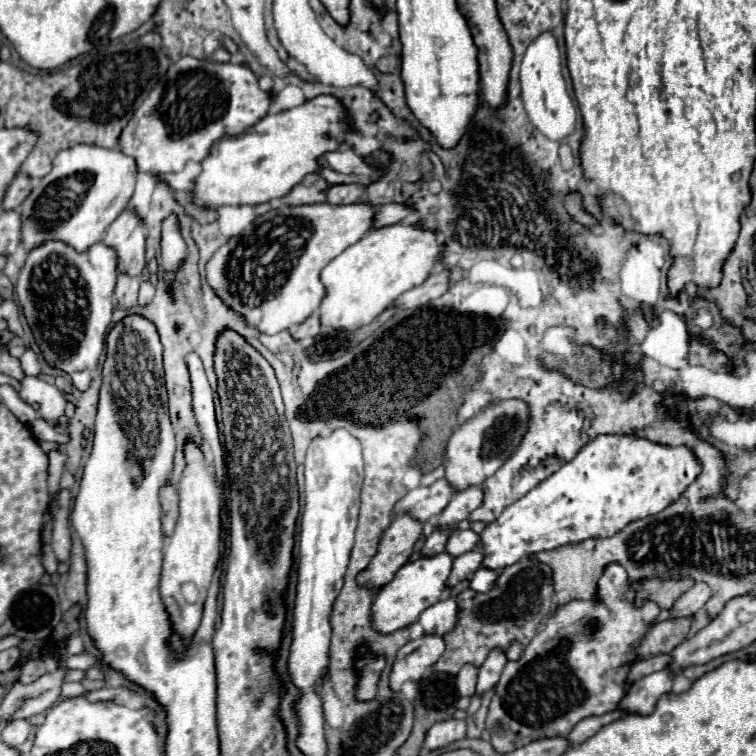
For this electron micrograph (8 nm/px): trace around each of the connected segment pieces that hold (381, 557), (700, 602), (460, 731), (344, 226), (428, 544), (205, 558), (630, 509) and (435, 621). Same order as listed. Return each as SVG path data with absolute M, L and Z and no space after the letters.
M408 516L394 518L390 528L382 534L370 564L356 576L358 586L378 590L388 584L396 570L408 562L408 556L412 554L420 534L422 524L418 520L408 520Z
M696 582L688 592L676 598L676 602L670 608L670 618L682 618L682 616L696 614L708 602L710 596L712 596L712 590L708 588L708 584Z
M446 720L440 724L434 724L424 738L426 750L438 750L444 748L456 740L462 740L466 736L466 722L464 720Z
M368 204L280 206L258 216L240 236L228 240L220 250L216 250L216 254L206 264L206 280L228 308L244 316L250 328L270 336L278 334L302 324L320 306L320 300L324 298L324 286L320 284L322 268L344 248L356 244L356 240L372 230L372 220L374 208Z
M434 530L426 542L424 542L424 548L420 550L422 556L436 556L436 554L442 554L444 552L444 546L446 546L446 540L448 540L450 532L440 532L440 530Z
M186 444L186 470L178 484L180 496L180 516L174 534L164 544L164 564L160 574L160 596L164 608L170 616L172 636L170 648L174 652L184 652L194 638L194 632L202 620L202 608L206 602L206 592L220 560L220 490L210 474L202 448Z
M598 436L596 440L588 442L574 460L570 460L568 464L564 464L556 474L552 474L550 478L546 478L542 484L538 484L534 490L530 490L526 496L522 496L518 502L510 504L494 522L486 524L486 528L480 532L480 544L482 544L482 566L484 568L490 568L490 570L500 570L500 568L506 568L514 562L518 562L520 558L524 556L532 556L536 552L542 552L542 550L554 550L558 546L564 546L564 544L572 544L572 542L580 542L580 540L586 540L586 538L604 538L604 536L612 536L616 534L620 528L624 528L626 524L630 524L632 520L638 520L638 518L644 518L644 516L650 516L650 514L658 514L660 510L664 510L668 504L672 504L688 484L692 484L692 480L696 480L696 476L700 474L700 462L698 458L684 446L676 446L676 448L668 448L668 446L662 446L662 444L648 444L648 440L636 440L636 436Z
M446 598L442 602L436 602L434 606L426 608L418 622L424 628L424 634L438 634L444 636L444 632L450 632L456 626L456 602L452 598Z

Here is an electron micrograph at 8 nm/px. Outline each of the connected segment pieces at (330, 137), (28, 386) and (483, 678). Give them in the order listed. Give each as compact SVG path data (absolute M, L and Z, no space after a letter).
M318 96L292 110L264 116L244 134L216 140L210 156L200 162L202 172L194 180L192 194L204 202L204 208L254 206L286 196L304 174L316 172L316 160L324 152L332 152L342 144L348 126L340 124L340 116L344 112L332 96Z
M26 376L22 380L20 398L26 400L28 404L38 402L42 416L52 424L58 422L58 418L64 414L64 408L66 408L64 394L54 384L48 384L36 376Z
M492 650L488 660L480 666L480 674L478 674L478 684L476 684L476 696L482 696L484 692L488 692L490 688L494 688L500 680L500 674L506 666L506 656L500 650Z

